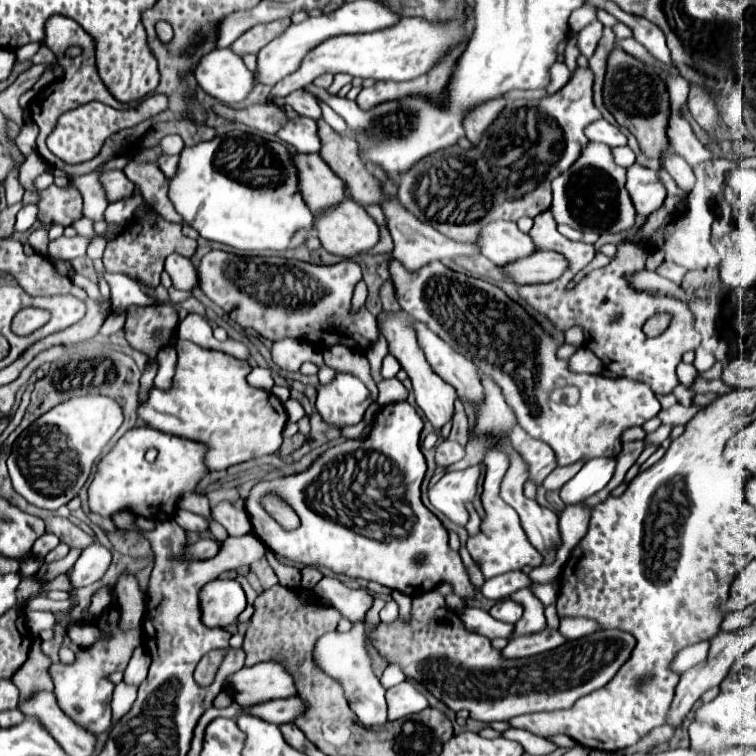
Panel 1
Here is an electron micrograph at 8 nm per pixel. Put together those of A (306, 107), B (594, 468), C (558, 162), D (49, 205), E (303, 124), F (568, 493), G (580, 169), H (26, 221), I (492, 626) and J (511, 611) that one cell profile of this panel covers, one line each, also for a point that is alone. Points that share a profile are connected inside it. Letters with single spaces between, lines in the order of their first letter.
A
B F
C
D
E
G
H
I
J

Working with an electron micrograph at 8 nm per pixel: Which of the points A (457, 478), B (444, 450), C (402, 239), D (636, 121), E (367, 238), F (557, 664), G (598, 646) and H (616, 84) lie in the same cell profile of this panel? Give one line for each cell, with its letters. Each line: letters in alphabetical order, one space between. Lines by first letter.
A
B
C
D H
E
F G

